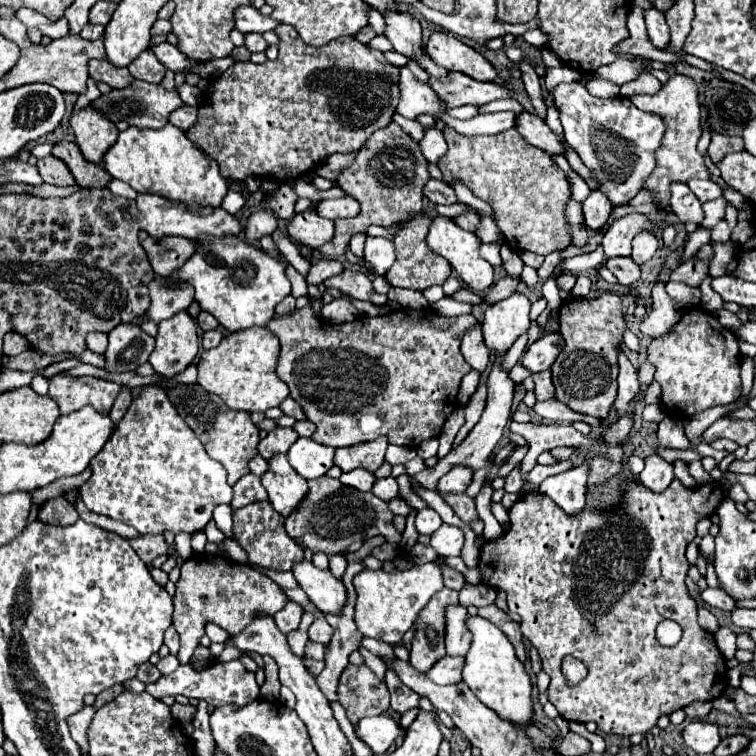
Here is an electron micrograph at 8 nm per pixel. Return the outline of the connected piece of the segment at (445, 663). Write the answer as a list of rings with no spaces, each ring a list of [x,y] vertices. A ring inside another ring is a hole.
[[[445,656],[427,672],[427,678],[431,678],[435,684],[441,684],[441,686],[457,684],[461,682],[463,666],[465,666],[463,656]]]

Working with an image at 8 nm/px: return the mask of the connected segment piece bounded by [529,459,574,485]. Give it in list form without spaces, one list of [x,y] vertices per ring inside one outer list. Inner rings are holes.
[[[570,459],[554,465],[536,464],[529,473],[529,480],[535,484],[540,485],[543,480],[549,476],[556,475],[573,468],[573,463]]]

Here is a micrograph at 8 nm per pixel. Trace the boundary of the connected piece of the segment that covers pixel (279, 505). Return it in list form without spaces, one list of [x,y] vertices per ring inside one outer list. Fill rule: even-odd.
[[[275,454],[269,460],[269,470],[261,478],[261,482],[269,494],[271,506],[285,518],[295,512],[309,490],[307,480],[299,478],[299,474],[291,470],[285,454]]]

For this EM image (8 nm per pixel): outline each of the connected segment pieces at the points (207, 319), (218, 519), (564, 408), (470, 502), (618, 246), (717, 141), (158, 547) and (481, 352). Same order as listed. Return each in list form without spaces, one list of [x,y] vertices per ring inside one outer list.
[[[201,312],[201,314],[197,316],[197,324],[199,324],[199,328],[201,328],[203,332],[207,332],[207,330],[215,330],[215,328],[219,326],[219,322],[217,322],[215,318],[211,318],[209,312]]]
[[[221,504],[215,508],[213,512],[213,520],[217,524],[217,528],[225,534],[225,538],[233,538],[233,522],[231,522],[231,506],[229,504]]]
[[[549,400],[549,402],[537,402],[533,406],[535,414],[539,414],[541,418],[547,418],[547,420],[553,420],[553,422],[585,422],[589,426],[599,426],[601,420],[593,418],[593,416],[585,416],[585,414],[579,414],[575,410],[571,410],[567,404],[559,402],[559,400]]]
[[[465,492],[463,494],[443,494],[443,500],[455,510],[455,514],[473,528],[473,532],[481,538],[483,536],[483,522],[481,518],[477,516],[477,510],[475,510],[475,500],[471,496],[467,496]]]
[[[629,214],[625,218],[619,218],[603,236],[605,258],[609,260],[615,256],[631,256],[633,236],[649,228],[651,228],[651,222],[643,214]]]
[[[711,132],[711,144],[709,144],[709,156],[715,164],[719,164],[729,152],[741,152],[743,150],[743,140],[741,138],[733,138],[733,144],[729,144],[729,138],[713,134]]]
[[[141,536],[137,540],[131,540],[131,546],[145,564],[151,564],[157,556],[167,554],[167,544],[163,536]]]
[[[471,326],[471,330],[467,330],[467,334],[463,336],[461,342],[461,354],[467,360],[467,364],[477,370],[479,374],[483,374],[487,370],[487,354],[489,350],[483,344],[481,338],[481,326]]]

